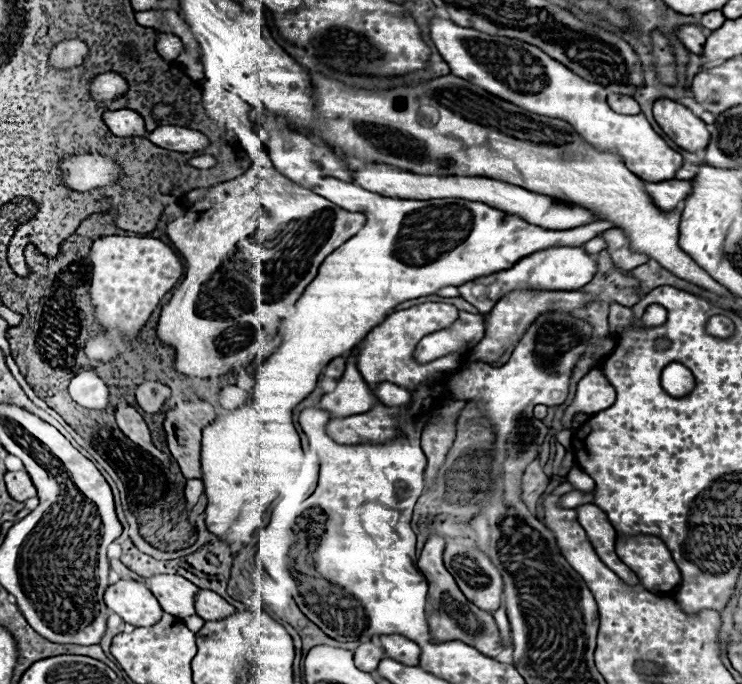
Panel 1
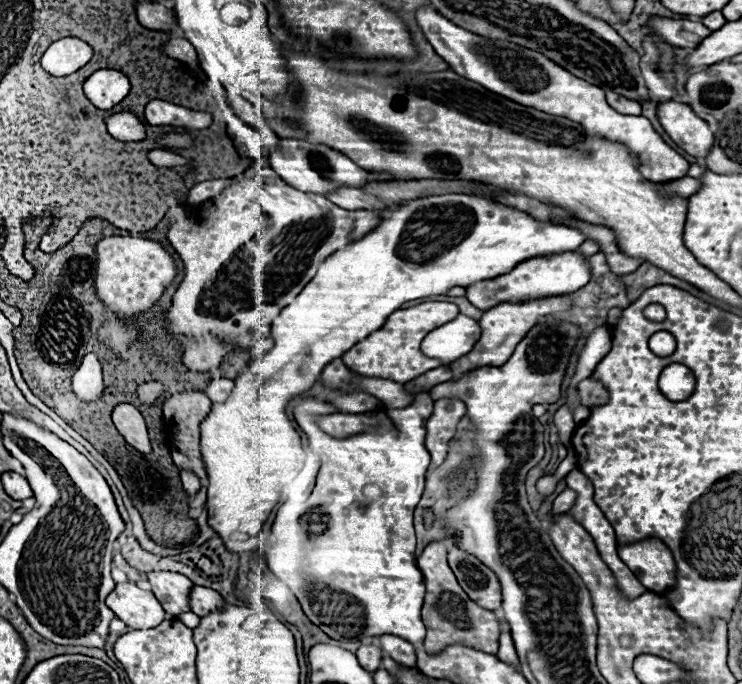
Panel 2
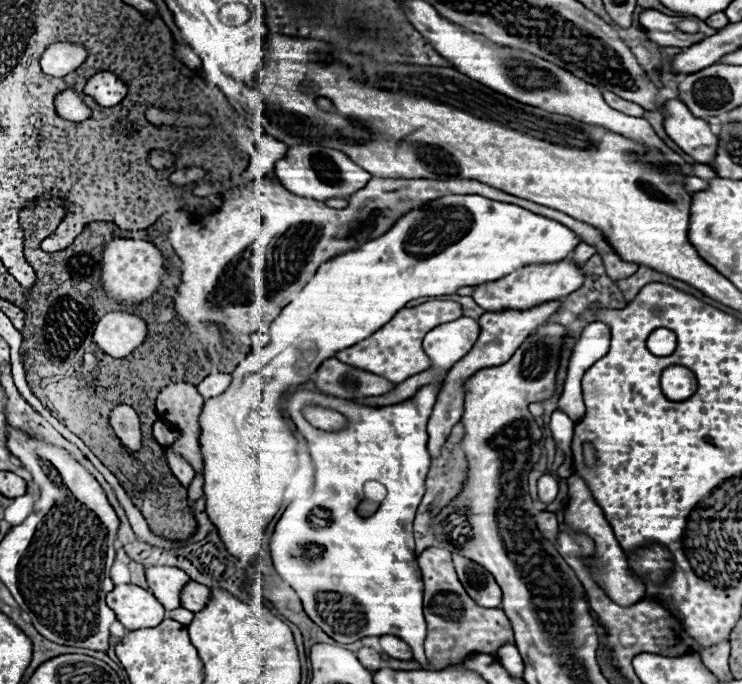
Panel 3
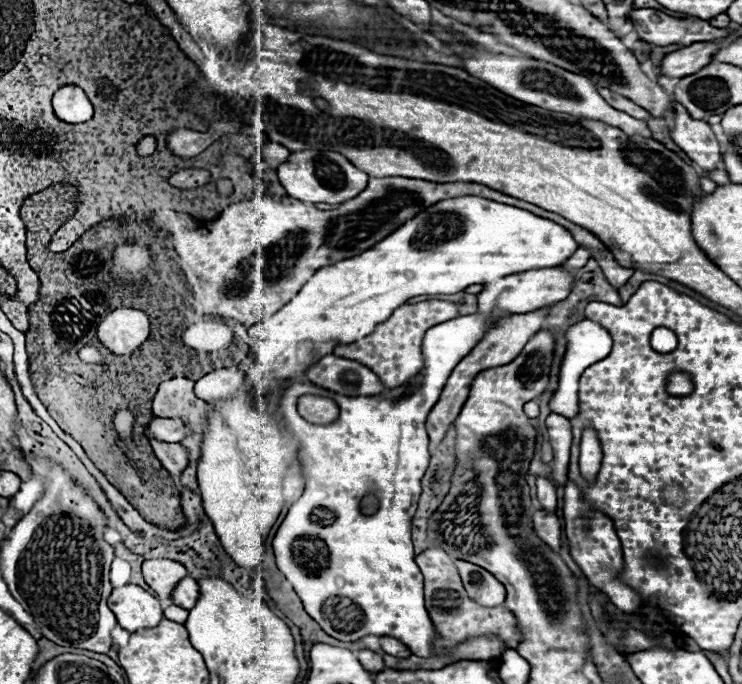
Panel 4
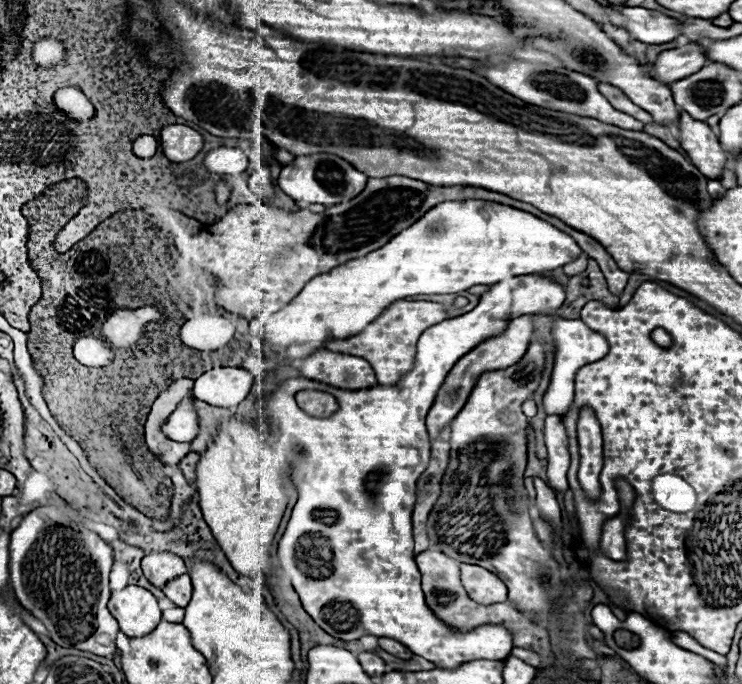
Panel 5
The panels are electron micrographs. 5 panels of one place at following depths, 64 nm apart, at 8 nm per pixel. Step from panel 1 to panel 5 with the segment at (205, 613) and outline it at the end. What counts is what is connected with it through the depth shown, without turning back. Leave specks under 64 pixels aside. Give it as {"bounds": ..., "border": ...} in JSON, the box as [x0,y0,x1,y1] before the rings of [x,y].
{"bounds":[164,574,192,608],"border":[[[182,574],[178,578],[174,578],[172,582],[168,582],[168,586],[164,588],[164,594],[180,608],[186,608],[190,598],[192,598],[192,582],[188,574]]]}

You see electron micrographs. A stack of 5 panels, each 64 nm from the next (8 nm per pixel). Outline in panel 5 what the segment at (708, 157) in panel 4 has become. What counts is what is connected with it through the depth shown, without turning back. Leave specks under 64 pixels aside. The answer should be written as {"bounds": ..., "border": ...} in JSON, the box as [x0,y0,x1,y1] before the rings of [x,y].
{"bounds":[680,110,726,178],"border":[[[680,110],[680,146],[686,150],[694,166],[708,178],[718,178],[726,168],[726,156],[718,138],[706,122],[696,122],[688,112]]]}

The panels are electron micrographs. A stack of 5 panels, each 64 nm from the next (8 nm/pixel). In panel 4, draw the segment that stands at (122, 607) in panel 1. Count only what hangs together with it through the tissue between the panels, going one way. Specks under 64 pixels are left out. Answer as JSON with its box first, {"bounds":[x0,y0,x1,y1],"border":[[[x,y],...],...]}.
{"bounds":[108,584,164,632],"border":[[[136,584],[114,588],[108,598],[108,606],[116,614],[118,624],[128,632],[158,626],[164,616],[160,602]]]}

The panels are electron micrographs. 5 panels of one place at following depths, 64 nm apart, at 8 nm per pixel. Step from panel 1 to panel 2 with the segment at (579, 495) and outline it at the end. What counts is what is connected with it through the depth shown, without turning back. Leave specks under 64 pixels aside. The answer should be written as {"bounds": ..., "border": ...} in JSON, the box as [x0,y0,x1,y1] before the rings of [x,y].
{"bounds":[552,488,577,514],"border":[[[566,488],[562,493],[560,493],[553,502],[552,513],[559,514],[557,512],[567,512],[574,505],[577,498],[576,492]]]}

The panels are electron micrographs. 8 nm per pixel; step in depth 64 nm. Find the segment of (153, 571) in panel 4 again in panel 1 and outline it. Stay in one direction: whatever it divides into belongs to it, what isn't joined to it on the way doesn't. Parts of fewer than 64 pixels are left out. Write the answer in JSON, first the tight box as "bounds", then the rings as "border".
{"bounds":[148,574,200,618],"border":[[[158,574],[152,576],[152,582],[148,580],[148,588],[166,614],[176,618],[188,618],[196,614],[194,598],[200,590],[186,578],[180,578],[178,574]]]}

